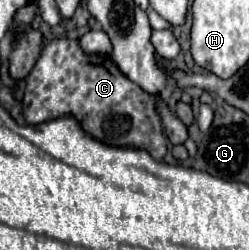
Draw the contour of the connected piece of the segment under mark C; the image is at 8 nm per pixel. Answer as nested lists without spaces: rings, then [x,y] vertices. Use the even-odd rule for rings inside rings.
[[[52,40],[44,46],[36,66],[32,68],[30,76],[26,78],[26,94],[24,94],[24,120],[26,124],[42,124],[48,120],[56,120],[62,116],[72,116],[82,124],[82,130],[96,138],[102,144],[116,146],[116,148],[138,148],[146,150],[154,160],[162,160],[166,156],[166,136],[160,122],[160,114],[152,96],[148,96],[138,84],[130,82],[118,66],[112,62],[110,56],[96,56],[84,54],[76,40]]]

